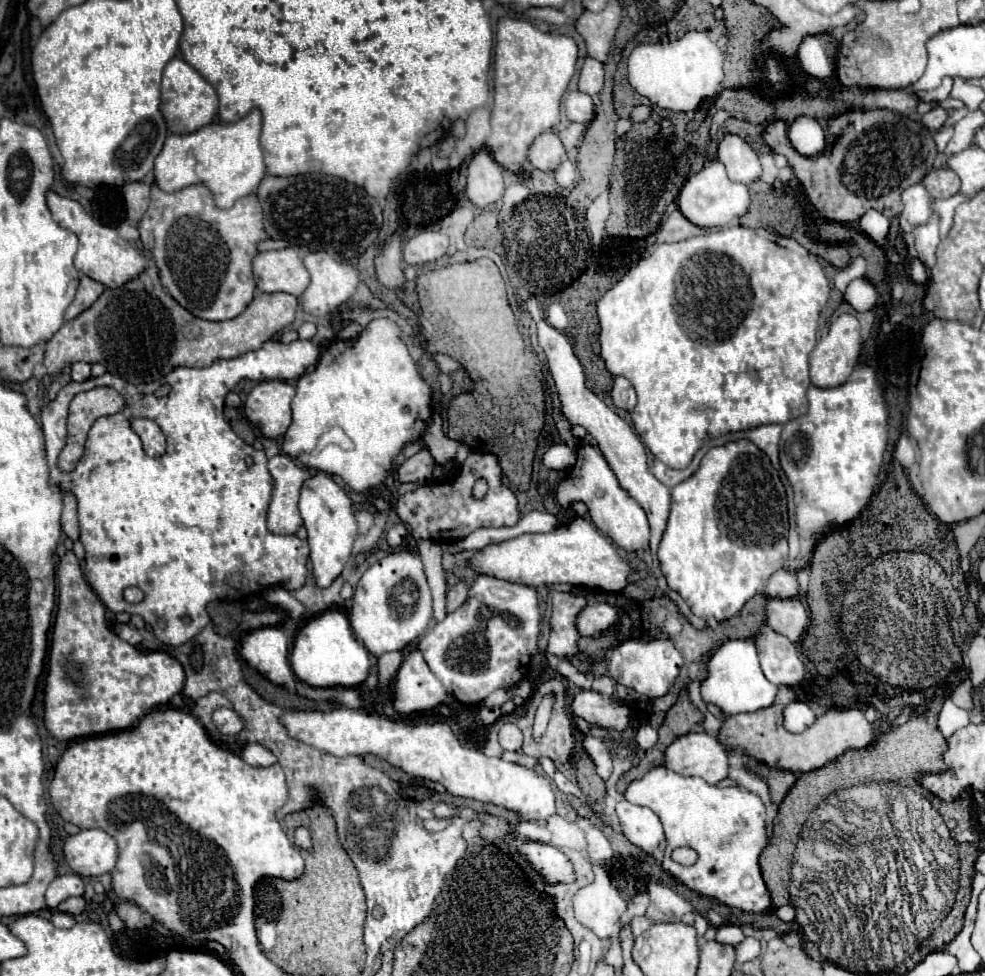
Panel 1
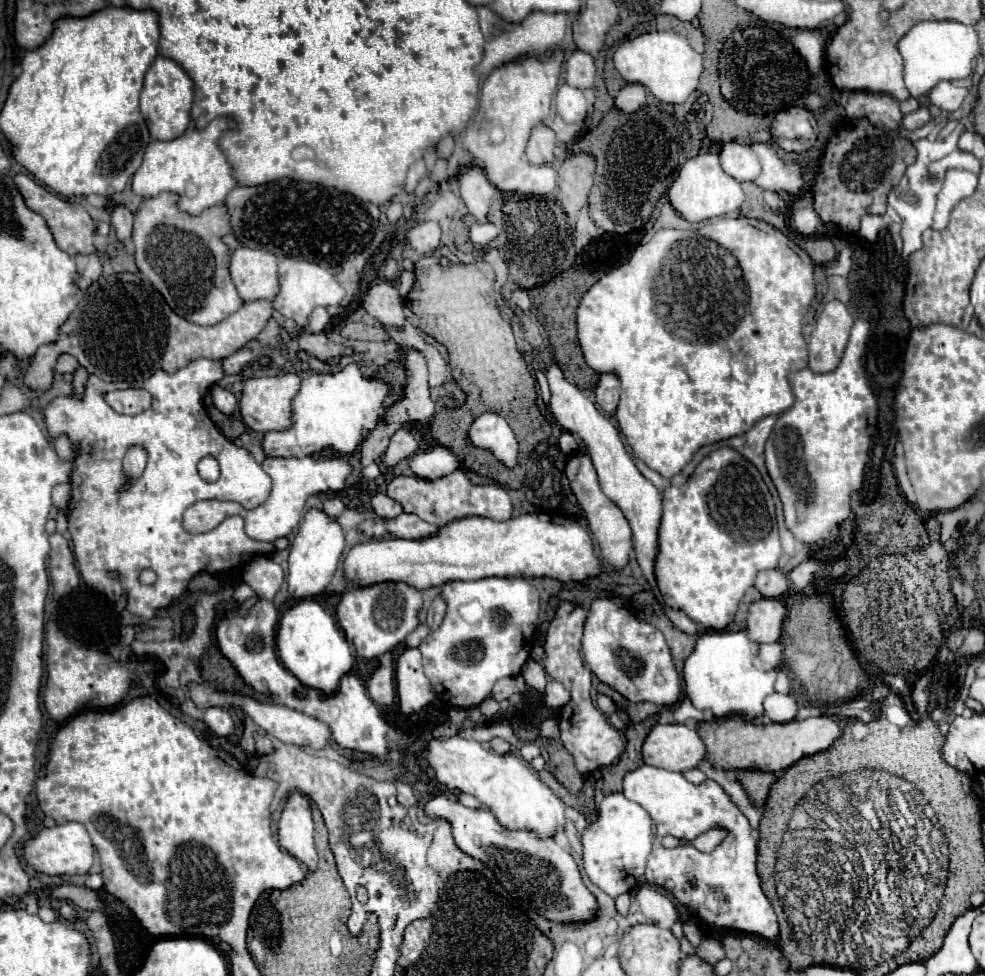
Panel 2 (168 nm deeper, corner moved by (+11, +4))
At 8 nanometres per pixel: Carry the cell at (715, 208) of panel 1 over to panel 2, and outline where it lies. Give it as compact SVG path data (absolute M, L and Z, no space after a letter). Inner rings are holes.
M706 152L706 154L698 154L690 158L680 168L678 178L668 190L668 198L682 218L686 218L688 222L702 222L706 218L724 216L724 214L738 210L740 204L744 202L744 192L742 192L740 182L722 170L718 154Z

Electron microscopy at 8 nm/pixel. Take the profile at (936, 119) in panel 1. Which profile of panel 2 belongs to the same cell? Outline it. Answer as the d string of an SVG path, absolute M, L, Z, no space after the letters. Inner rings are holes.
M922 106L922 108L918 108L916 112L906 114L906 116L902 118L902 126L904 126L906 130L916 130L916 128L924 126L928 120L930 120L930 112L928 112L928 108Z

